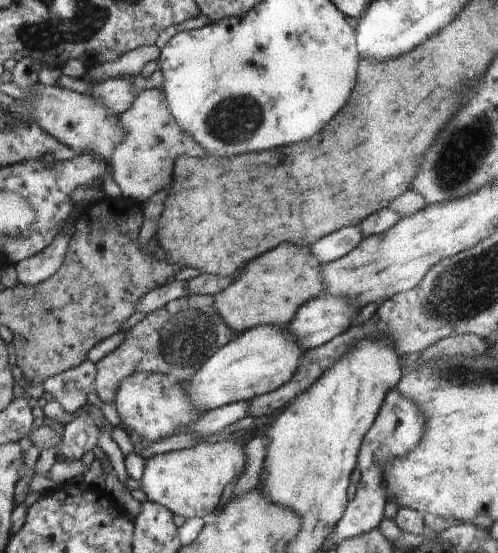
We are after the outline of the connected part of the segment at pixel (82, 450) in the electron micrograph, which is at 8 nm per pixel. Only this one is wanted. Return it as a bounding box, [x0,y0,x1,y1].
[62,410,100,462]

